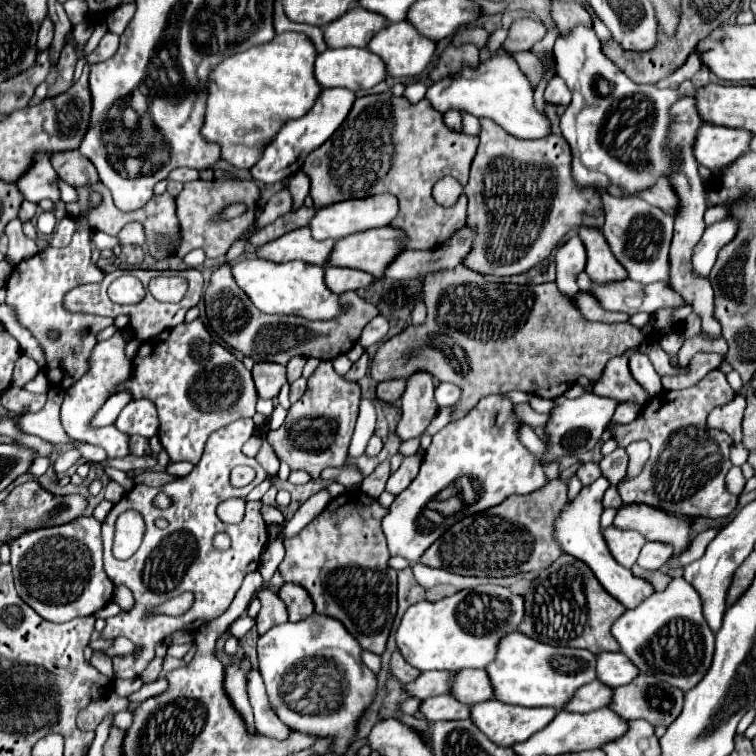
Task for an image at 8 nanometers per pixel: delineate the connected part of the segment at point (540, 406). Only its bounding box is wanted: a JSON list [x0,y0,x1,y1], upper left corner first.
[530,397,556,413]

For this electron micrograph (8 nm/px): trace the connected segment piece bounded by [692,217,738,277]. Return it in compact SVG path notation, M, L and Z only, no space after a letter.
M724 219L722 223L714 223L707 226L704 233L698 241L698 245L694 247L694 255L692 255L692 263L694 263L694 271L702 277L708 277L710 269L714 267L716 255L718 251L730 243L730 239L734 239L738 233L738 219Z

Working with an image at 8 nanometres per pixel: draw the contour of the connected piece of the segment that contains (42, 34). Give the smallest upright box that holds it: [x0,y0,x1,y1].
[36,17,54,51]

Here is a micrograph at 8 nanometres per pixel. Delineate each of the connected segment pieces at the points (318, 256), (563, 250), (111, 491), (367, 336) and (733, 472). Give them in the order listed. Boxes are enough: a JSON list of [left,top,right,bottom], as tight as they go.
[[256,227,334,267],[556,235,586,299],[105,478,125,504],[358,315,388,349],[726,467,746,495]]

